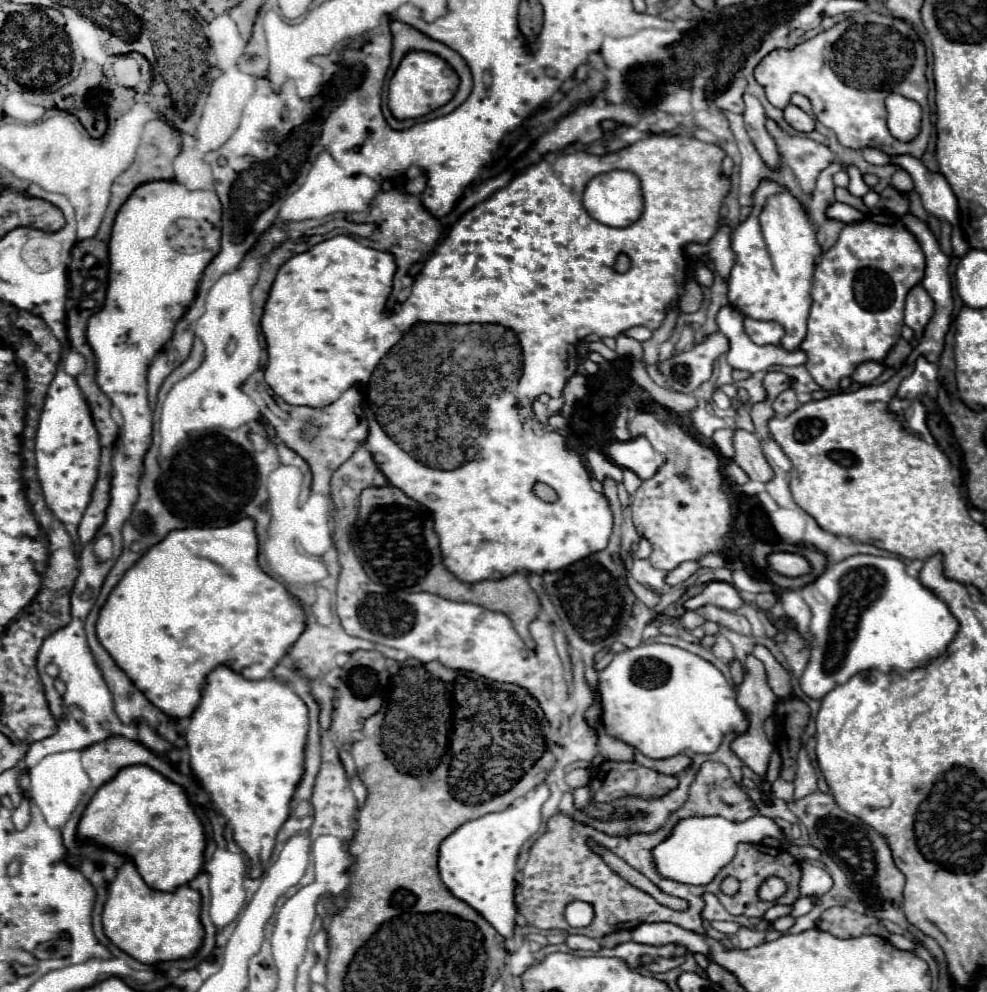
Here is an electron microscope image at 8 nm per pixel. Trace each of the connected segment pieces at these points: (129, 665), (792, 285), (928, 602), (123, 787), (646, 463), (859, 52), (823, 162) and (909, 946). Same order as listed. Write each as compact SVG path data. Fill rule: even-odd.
M239 520L237 524L229 524L229 528L189 528L189 530L177 530L169 532L161 544L155 544L149 548L139 562L125 572L125 576L119 580L119 584L109 594L105 606L99 612L97 620L97 636L103 648L111 654L115 664L129 676L129 680L145 694L145 698L163 710L171 718L189 718L193 710L199 704L201 698L201 684L205 682L205 676L215 670L217 666L229 666L233 672L241 674L247 680L263 680L271 676L271 670L277 666L277 662L287 654L289 646L299 638L299 634L305 628L305 612L297 602L289 596L289 592L283 588L283 584L269 578L265 572L261 572L257 564L257 536L255 536L255 524L253 520Z
M761 180L753 194L753 210L731 234L735 266L727 282L729 304L755 320L777 320L785 328L783 350L797 350L807 336L807 318L811 308L811 276L815 258L821 256L817 230L803 204L781 184Z
M871 554L849 556L841 562L829 564L815 582L801 588L801 596L811 608L813 618L809 624L809 664L799 684L807 696L817 700L821 700L837 684L845 684L845 680L859 672L879 670L883 674L905 674L915 668L925 668L947 652L947 646L953 642L959 630L959 622L951 614L949 606L937 594L933 594L933 590L923 586L919 578L909 576L903 560L899 558L883 558Z
M147 766L123 768L111 782L107 782L97 790L97 794L89 802L79 822L77 840L93 842L95 846L109 848L117 854L131 858L145 884L159 892L175 892L179 886L191 882L203 866L203 848L205 848L203 826L195 816L195 812L191 810L183 788L165 780L159 772L153 772Z
M643 436L626 442L611 440L603 446L607 457L622 468L630 469L642 480L649 479L665 462L665 458L653 450Z
M875 12L855 14L837 26L823 30L813 40L805 40L793 48L775 48L755 66L755 80L763 86L767 100L785 110L791 94L803 94L811 100L815 118L839 132L837 138L849 148L879 148L889 156L909 154L923 158L931 136L931 112L927 104L927 52L915 28L899 18ZM897 92L915 100L923 108L923 128L917 140L901 144L887 128L885 98Z
M767 118L765 126L777 144L777 150L781 154L783 164L787 164L795 172L795 176L801 182L801 188L807 194L811 194L815 188L817 174L835 160L833 152L827 146L817 144L815 140L809 140L803 136L793 136L793 134L785 132L771 118Z
M891 934L887 940L889 940L895 948L901 948L901 950L915 950L915 948L917 948L917 946L915 946L915 942L913 942L911 938L905 938L905 936Z

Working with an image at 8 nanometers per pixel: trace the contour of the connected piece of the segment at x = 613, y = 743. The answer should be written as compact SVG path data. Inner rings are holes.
M599 720L597 724L597 748L609 758L609 760L621 760L621 762L631 762L633 760L633 748L613 736L609 736L603 728L603 722Z

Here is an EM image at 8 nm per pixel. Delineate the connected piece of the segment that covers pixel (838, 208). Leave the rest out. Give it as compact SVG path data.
M841 202L831 204L829 210L827 210L827 216L829 216L829 218L835 218L835 220L841 220L841 222L845 222L845 224L851 224L851 222L857 222L857 220L863 218L863 214L861 214L859 210L851 208L851 206L847 206L847 204L841 204Z

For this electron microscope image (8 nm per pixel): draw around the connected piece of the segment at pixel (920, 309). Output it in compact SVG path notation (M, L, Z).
M915 284L909 294L907 294L907 304L905 304L905 324L913 328L915 336L919 338L923 334L925 324L933 316L933 300L923 288L923 284Z

